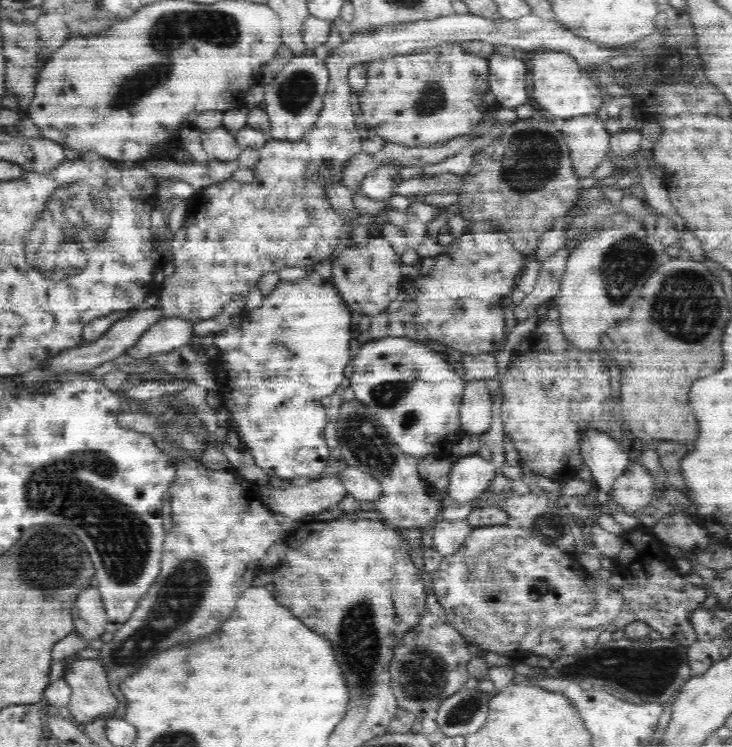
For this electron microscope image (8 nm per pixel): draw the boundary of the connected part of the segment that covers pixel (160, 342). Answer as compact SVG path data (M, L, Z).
M178 316L162 318L148 328L133 347L125 351L125 356L144 360L146 356L154 356L154 354L184 346L190 340L196 339L192 327L193 322L188 322Z

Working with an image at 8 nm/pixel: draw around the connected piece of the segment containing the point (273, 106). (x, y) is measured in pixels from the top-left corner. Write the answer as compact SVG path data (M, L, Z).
M313 53L294 55L288 64L278 72L272 82L265 85L266 112L271 122L271 137L275 140L302 142L314 128L323 107L323 98L329 83L325 63Z

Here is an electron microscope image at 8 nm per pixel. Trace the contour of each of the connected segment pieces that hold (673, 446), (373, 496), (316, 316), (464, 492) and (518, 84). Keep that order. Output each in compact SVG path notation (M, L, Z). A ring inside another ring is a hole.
M660 442L660 444L655 444L655 451L658 453L662 469L666 471L670 488L684 492L686 482L682 480L683 477L680 474L680 460L688 452L686 446L680 442Z
M350 466L338 474L348 496L356 501L374 502L382 498L382 482L370 477L370 474Z
M310 274L308 278L304 280L298 280L296 284L282 284L279 282L275 289L271 292L271 295L266 297L264 304L254 310L250 311L250 314L244 318L242 326L240 328L234 328L231 323L223 331L220 331L214 336L213 345L217 348L218 352L216 358L218 358L218 366L213 371L217 381L217 391L220 397L223 399L223 406L225 410L228 410L232 414L232 418L236 420L238 424L238 434L242 438L242 442L250 448L252 456L254 456L255 463L262 468L269 477L276 476L280 479L296 479L298 477L308 477L310 480L320 480L324 477L323 472L327 469L329 463L328 448L326 448L326 436L324 436L324 428L328 422L328 416L324 412L324 407L320 403L322 396L330 396L335 394L332 390L336 390L340 386L346 384L347 380L344 380L344 368L348 366L350 360L350 324L352 322L352 312L346 308L344 299L338 296L336 292L336 286L332 286L330 282L322 280L318 274Z
M478 454L462 457L453 463L444 500L457 506L479 500L496 475L496 464L492 459L484 459Z
M491 55L489 65L489 85L500 106L515 109L526 104L527 61L516 57Z

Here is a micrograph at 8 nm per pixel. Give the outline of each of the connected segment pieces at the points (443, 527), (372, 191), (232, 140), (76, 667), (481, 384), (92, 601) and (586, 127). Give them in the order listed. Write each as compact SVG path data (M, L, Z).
M438 519L434 524L434 536L432 536L432 549L443 557L456 553L464 540L472 533L473 528L467 519L450 523Z
M380 165L364 177L358 191L374 200L388 200L393 195L394 180L402 167L402 165Z
M223 127L201 131L201 144L211 159L218 159L227 163L236 160L242 149L238 146L235 134Z
M74 659L65 671L65 680L71 688L71 695L66 706L66 714L75 722L86 725L97 717L112 715L118 706L118 699L110 691L103 664L94 659Z
M487 379L467 381L459 406L459 426L466 434L483 434L492 422L493 400Z
M86 588L80 592L71 616L75 634L80 635L84 643L100 638L105 632L108 616L98 588Z
M595 113L570 119L553 119L570 149L576 177L592 176L609 151L611 134L607 132L605 123Z

